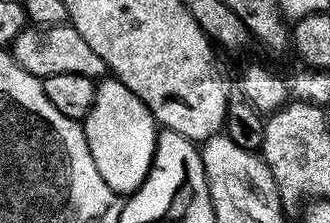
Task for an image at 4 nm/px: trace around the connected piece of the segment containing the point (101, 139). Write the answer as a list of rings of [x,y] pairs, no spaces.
[[[104,77],[97,82],[94,105],[90,113],[82,121],[86,145],[90,145],[90,157],[94,157],[94,165],[98,165],[98,173],[102,173],[102,181],[110,185],[110,189],[121,197],[127,197],[139,189],[146,173],[152,164],[158,124],[150,109],[126,85],[122,85],[115,77]]]

